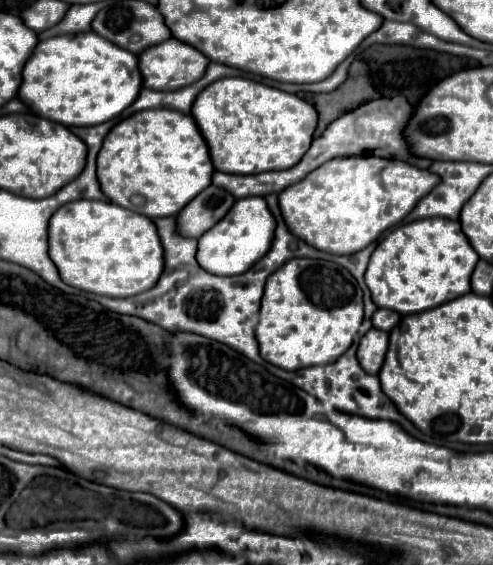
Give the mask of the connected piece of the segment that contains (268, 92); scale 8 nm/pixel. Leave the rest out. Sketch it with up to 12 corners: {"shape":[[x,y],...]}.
{"shape":[[248,78],[212,82],[190,114],[214,170],[296,166],[318,118]]}

